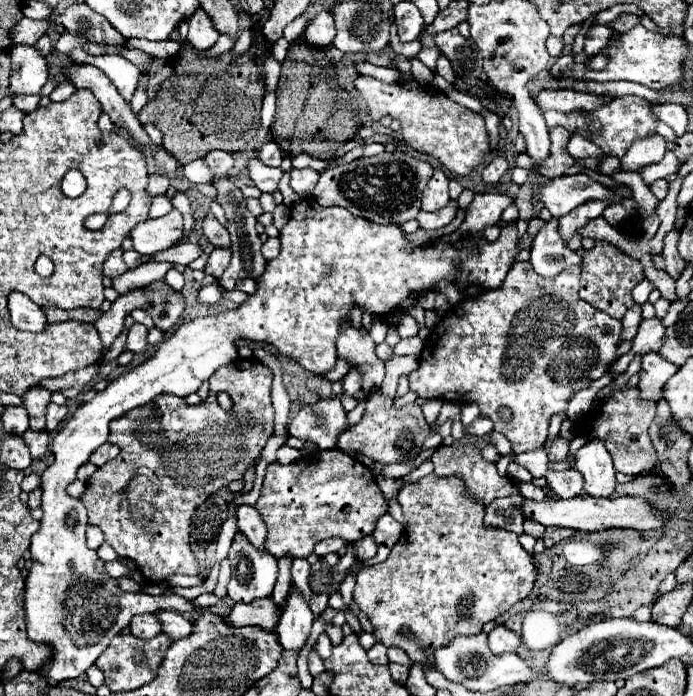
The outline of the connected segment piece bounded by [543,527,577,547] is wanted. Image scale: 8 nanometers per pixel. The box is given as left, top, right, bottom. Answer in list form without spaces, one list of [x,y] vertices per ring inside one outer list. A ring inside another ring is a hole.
[[[549,527],[547,529],[547,535],[543,537],[545,539],[545,547],[553,547],[553,545],[557,545],[559,541],[563,541],[563,539],[569,539],[569,537],[573,537],[577,531],[573,531],[573,529],[561,529],[561,527]]]

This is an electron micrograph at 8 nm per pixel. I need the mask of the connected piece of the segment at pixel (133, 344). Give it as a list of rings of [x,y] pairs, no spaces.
[[[135,323],[135,325],[129,329],[129,337],[127,337],[127,345],[125,345],[125,347],[127,347],[129,351],[133,351],[133,353],[143,353],[143,351],[147,351],[147,347],[149,347],[147,335],[149,335],[147,327],[143,327],[141,323]]]

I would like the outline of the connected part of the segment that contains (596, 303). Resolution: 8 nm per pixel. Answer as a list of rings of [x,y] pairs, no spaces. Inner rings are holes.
[[[597,241],[591,251],[583,255],[583,273],[581,273],[581,289],[579,297],[599,311],[605,311],[609,317],[621,319],[629,307],[633,307],[631,289],[643,281],[643,267],[639,261],[631,259],[629,255],[623,255],[615,245],[607,241]]]

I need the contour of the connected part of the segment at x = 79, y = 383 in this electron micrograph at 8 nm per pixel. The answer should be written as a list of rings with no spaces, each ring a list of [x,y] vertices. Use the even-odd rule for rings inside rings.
[[[87,367],[87,369],[79,369],[79,371],[71,371],[63,377],[53,377],[53,379],[43,379],[41,383],[37,383],[35,387],[43,387],[49,391],[59,391],[63,393],[67,399],[77,397],[85,385],[89,385],[89,381],[93,379],[93,375],[97,373],[95,367]]]

